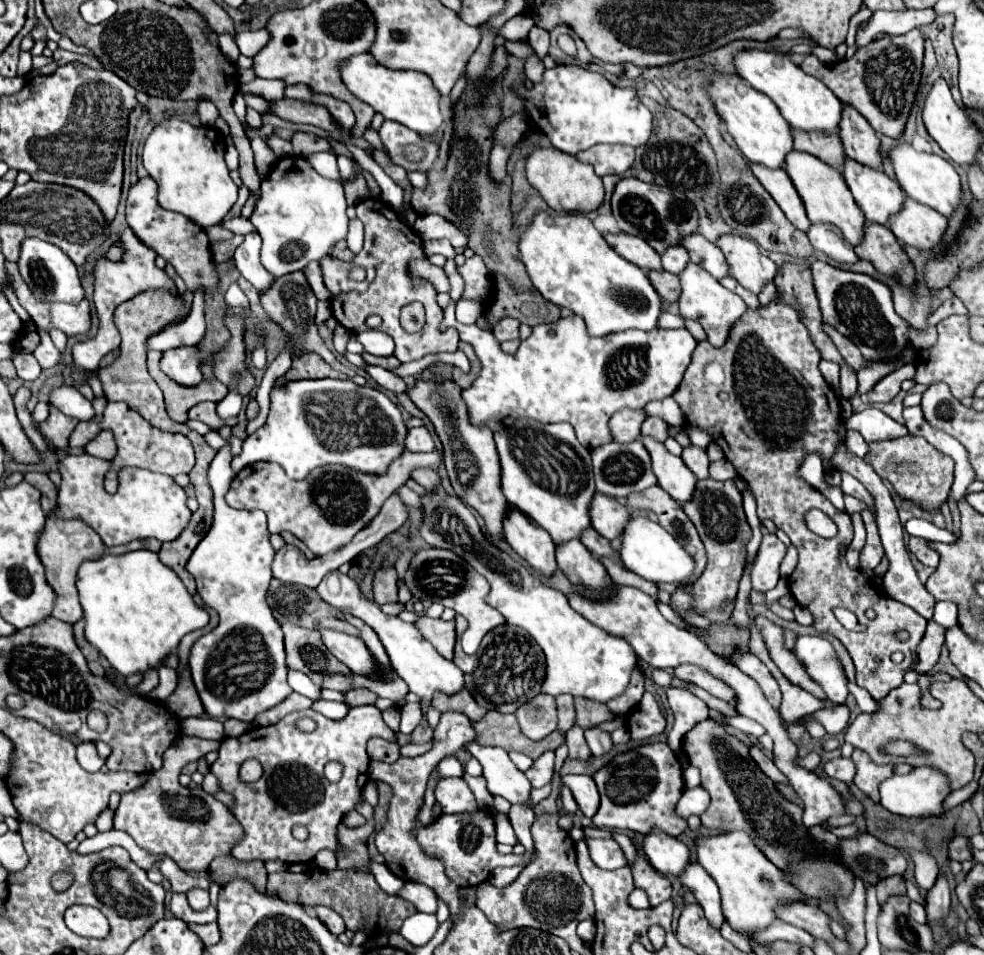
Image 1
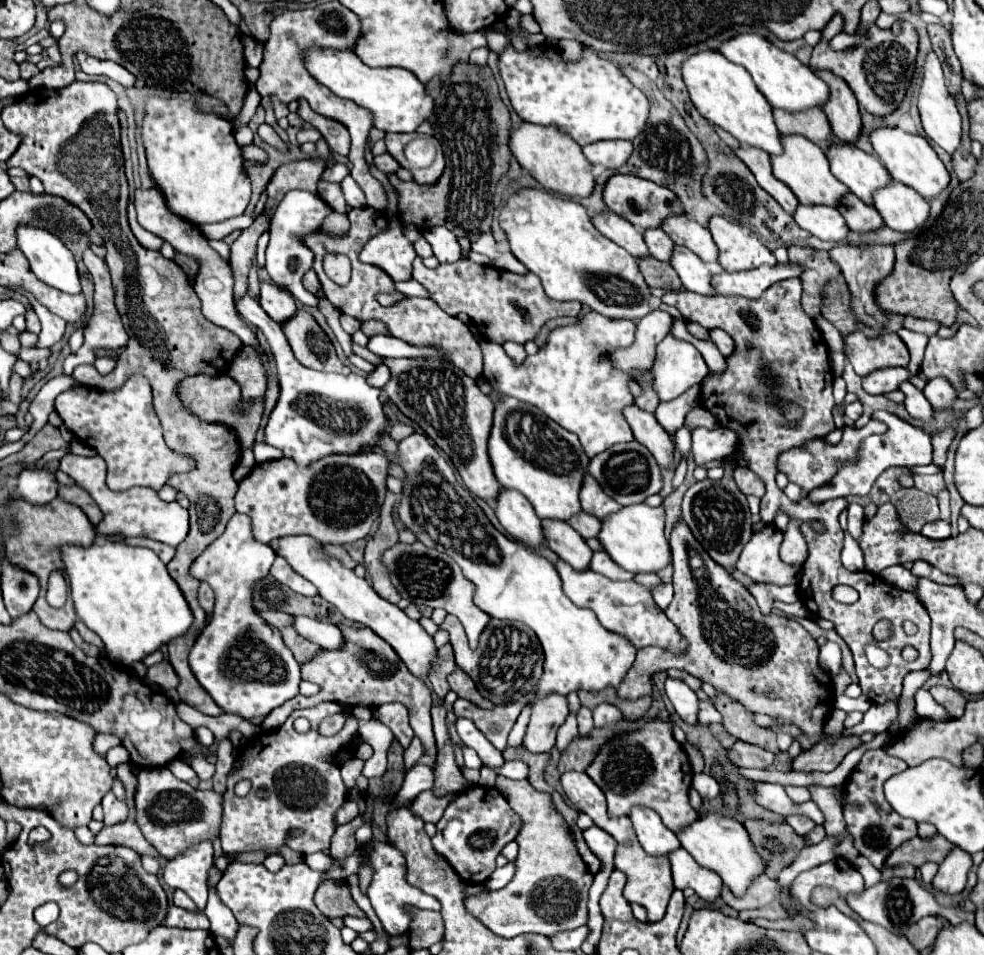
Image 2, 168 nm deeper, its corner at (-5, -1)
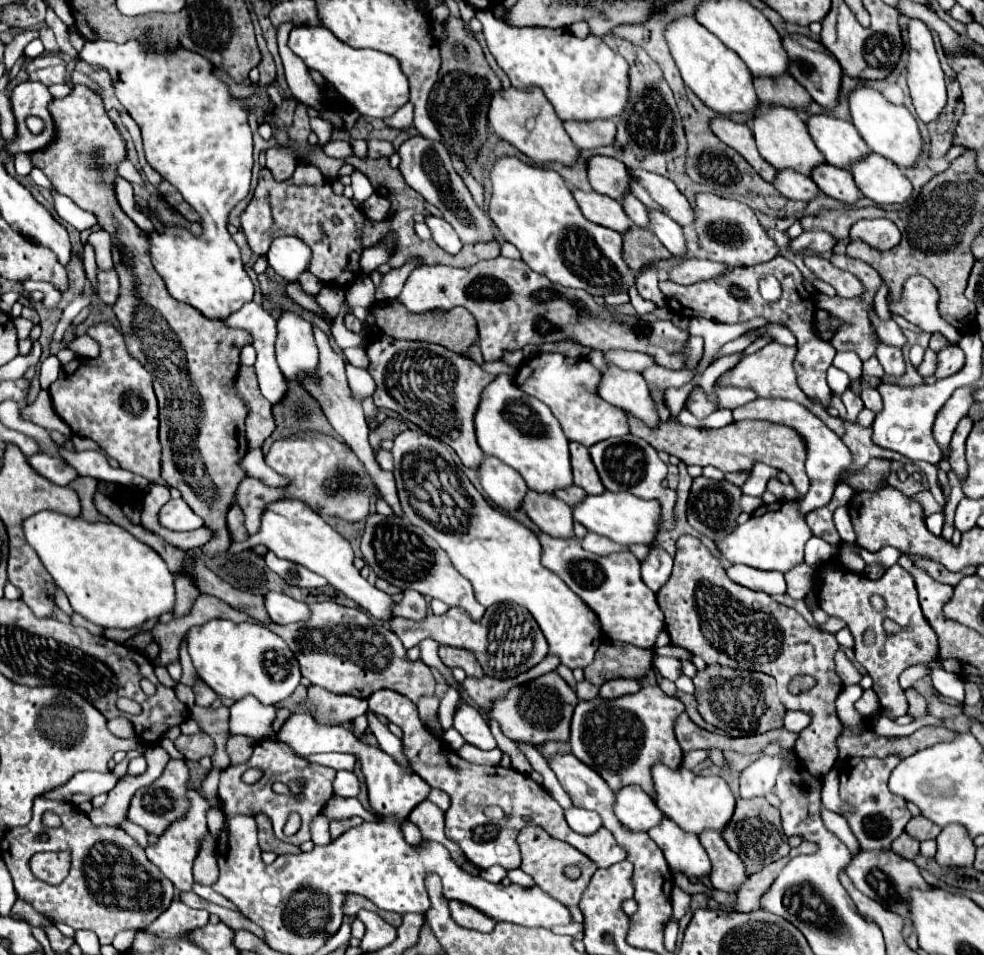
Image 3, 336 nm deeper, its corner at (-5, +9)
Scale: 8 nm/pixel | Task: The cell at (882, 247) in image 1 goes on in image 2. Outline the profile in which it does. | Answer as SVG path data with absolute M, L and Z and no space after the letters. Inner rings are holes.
M855 194L845 196L839 212L843 214L843 218L845 218L845 222L849 224L849 228L851 228L853 232L859 232L859 234L877 230L877 228L881 228L881 226L885 224L885 222L881 220L881 214L879 214L873 206L863 204Z

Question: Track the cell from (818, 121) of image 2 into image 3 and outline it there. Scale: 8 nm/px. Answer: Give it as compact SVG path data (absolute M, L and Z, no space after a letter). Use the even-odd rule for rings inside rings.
M785 74L785 78L753 78L753 84L757 98L769 106L799 108L811 102L811 96L805 92L805 88L789 74Z

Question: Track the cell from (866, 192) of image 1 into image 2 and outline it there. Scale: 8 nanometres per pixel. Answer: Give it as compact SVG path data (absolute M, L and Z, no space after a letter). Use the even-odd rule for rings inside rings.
M835 144L825 154L835 178L869 206L873 206L873 192L877 192L877 188L885 188L891 180L881 160L853 144Z

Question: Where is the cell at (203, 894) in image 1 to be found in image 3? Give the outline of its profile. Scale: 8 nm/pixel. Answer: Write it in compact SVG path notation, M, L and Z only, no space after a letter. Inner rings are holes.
M187 790L187 800L189 800L189 814L185 814L185 818L179 818L179 822L169 824L169 828L165 830L165 834L161 834L157 838L155 844L147 846L147 858L175 884L175 888L179 890L191 890L193 886L193 860L199 852L201 840L207 834L207 820L205 820L205 812L209 808L209 804L195 792L195 790Z

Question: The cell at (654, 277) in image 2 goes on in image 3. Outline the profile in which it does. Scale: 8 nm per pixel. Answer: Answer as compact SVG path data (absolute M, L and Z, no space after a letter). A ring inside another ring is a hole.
M631 226L631 230L623 234L621 256L633 272L639 272L651 262L671 258L669 250L665 250L665 246L657 242L657 236L651 230L641 230L639 226Z

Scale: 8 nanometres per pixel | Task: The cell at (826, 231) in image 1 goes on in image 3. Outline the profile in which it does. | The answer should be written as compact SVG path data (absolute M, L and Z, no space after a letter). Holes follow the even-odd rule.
M777 170L777 182L773 182L773 186L783 196L791 200L803 200L803 202L809 202L819 192L815 182L809 176L797 174L793 170Z

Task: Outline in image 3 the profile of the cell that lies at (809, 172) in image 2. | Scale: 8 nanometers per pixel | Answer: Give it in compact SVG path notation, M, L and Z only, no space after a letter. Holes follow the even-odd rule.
M769 106L767 112L757 112L749 122L751 132L755 136L755 144L759 154L775 168L791 168L795 172L801 174L811 174L811 170L815 166L819 166L821 162L825 162L823 154L817 150L815 142L811 140L805 122L801 120L801 116L797 114L797 110L793 108L785 108L785 106Z

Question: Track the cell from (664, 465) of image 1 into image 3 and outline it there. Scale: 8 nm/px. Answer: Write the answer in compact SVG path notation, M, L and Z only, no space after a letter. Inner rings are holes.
M607 364L597 392L605 402L631 412L647 426L657 426L659 416L655 412L655 402L649 394L645 378L635 370L621 370L619 366Z

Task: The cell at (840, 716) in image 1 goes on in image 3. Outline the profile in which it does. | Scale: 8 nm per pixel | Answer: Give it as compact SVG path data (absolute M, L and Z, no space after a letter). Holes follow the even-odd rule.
M865 690L863 696L857 700L855 708L857 708L861 714L871 716L871 714L877 714L881 706L879 706L879 702L877 702L877 694L875 694L873 690Z

